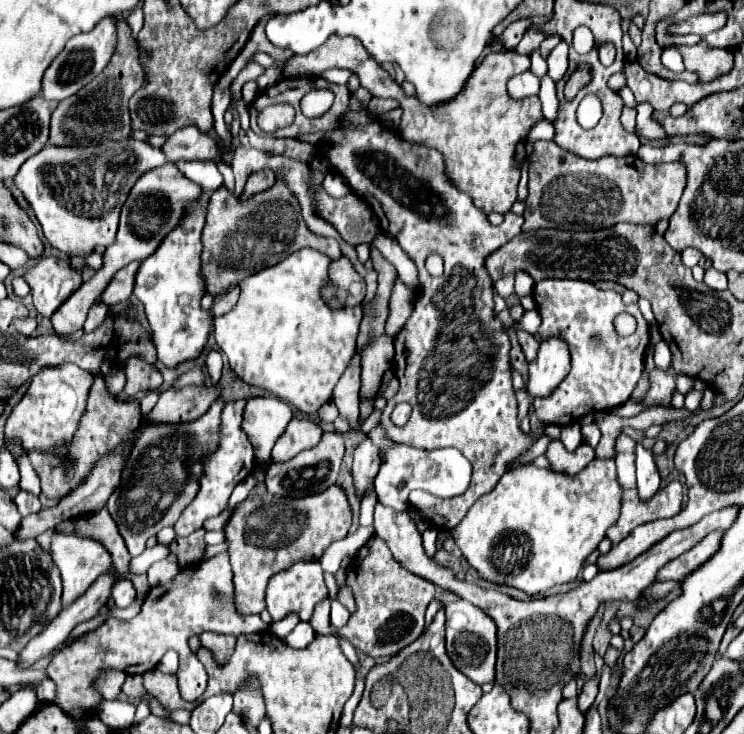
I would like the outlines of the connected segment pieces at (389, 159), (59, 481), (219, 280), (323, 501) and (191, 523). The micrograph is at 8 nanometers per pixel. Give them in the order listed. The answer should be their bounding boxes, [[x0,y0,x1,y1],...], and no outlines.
[[249,77,533,529],[29,375,141,499],[201,177,341,297],[225,485,351,613],[175,399,255,537]]

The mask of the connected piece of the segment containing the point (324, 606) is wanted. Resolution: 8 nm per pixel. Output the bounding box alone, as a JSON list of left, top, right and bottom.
[309,597,331,635]

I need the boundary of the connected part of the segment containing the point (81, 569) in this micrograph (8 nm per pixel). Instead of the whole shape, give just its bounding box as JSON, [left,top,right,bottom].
[51,533,113,607]

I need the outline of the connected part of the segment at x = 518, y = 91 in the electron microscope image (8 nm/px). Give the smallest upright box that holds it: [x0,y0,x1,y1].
[507,71,539,99]

